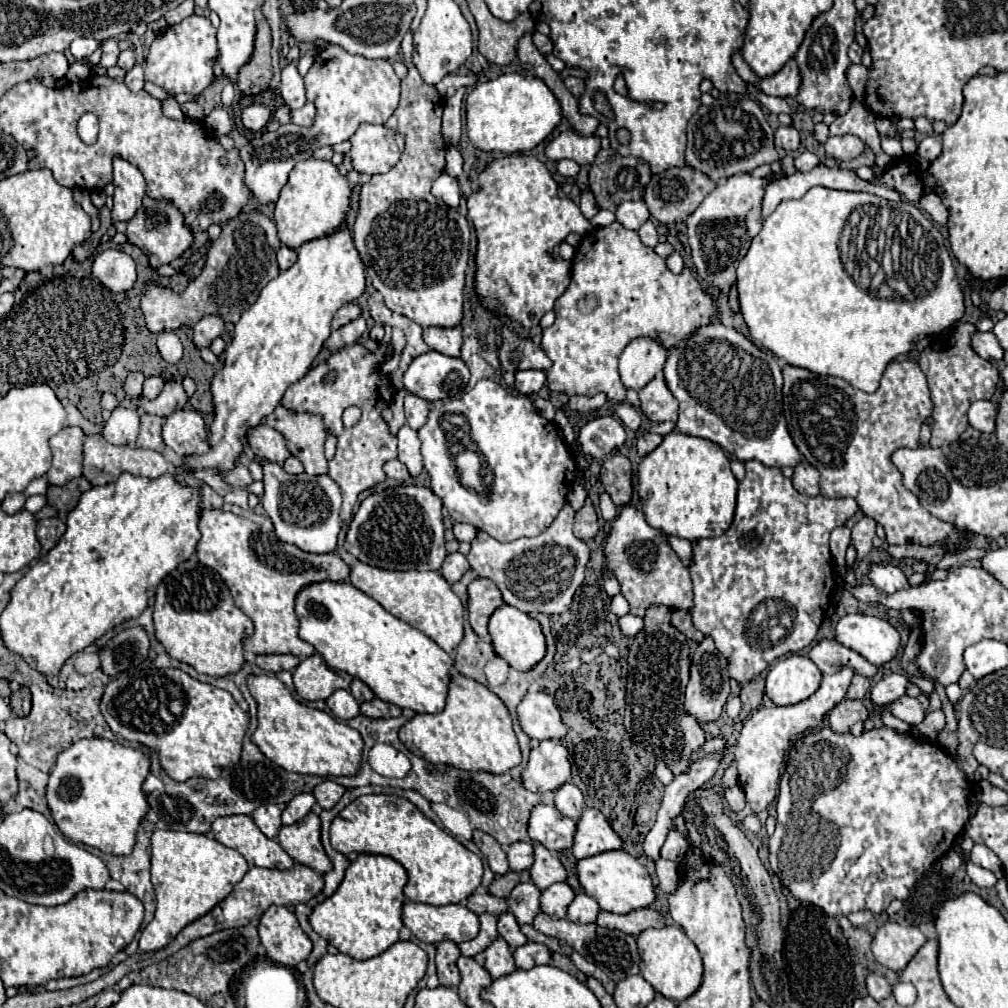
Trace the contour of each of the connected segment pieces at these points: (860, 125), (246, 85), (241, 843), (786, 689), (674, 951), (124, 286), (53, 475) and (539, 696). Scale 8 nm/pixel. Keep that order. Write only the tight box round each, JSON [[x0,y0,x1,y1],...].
[[829,98,893,174],[239,18,271,94],[211,814,293,868],[765,654,821,706],[637,926,703,1002],[91,250,135,292],[47,426,85,486],[517,692,567,740]]

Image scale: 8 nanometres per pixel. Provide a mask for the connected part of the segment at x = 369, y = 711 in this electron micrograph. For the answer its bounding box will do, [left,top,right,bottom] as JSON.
[361,698,401,718]

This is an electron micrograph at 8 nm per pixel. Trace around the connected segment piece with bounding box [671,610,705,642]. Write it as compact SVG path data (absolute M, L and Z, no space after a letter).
M675 610L673 616L671 616L671 624L681 632L685 634L689 640L695 640L695 642L701 642L705 636L693 626L693 620L691 620L691 614L689 612L683 612L683 610Z

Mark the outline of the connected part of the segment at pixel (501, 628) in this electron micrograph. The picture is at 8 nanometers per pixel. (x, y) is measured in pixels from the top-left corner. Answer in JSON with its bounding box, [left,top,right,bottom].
[489,604,545,670]

